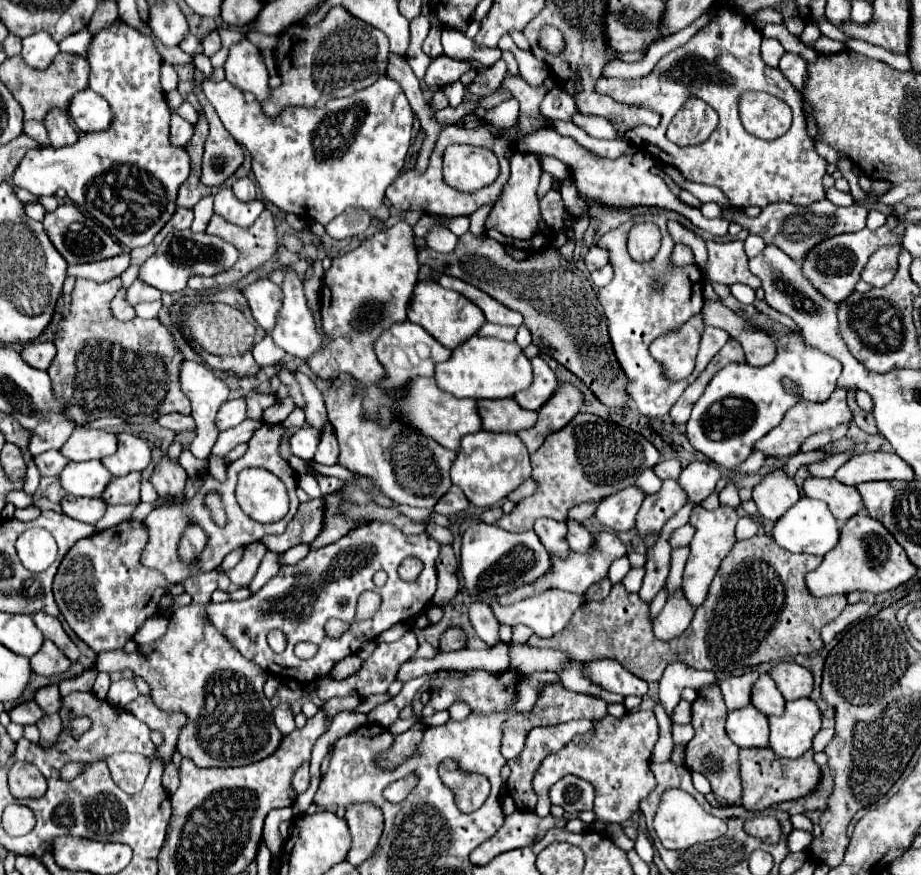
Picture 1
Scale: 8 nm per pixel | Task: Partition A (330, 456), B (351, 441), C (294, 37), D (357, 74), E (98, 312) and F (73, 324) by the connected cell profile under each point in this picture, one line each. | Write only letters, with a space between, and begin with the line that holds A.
A
B
C D
E F

